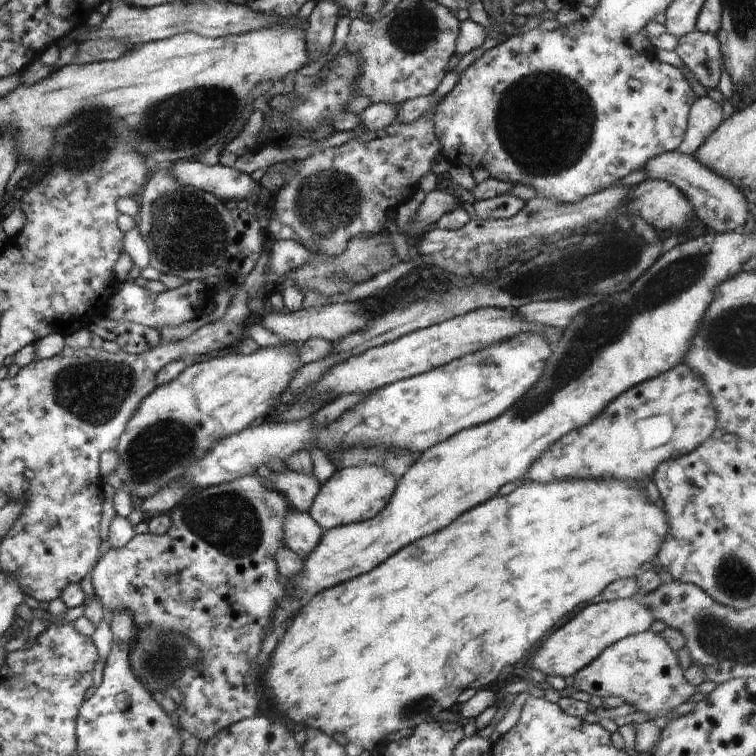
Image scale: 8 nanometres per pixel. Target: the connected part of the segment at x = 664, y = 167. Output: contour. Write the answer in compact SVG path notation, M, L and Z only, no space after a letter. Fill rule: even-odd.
M677 151L666 152L652 158L642 170L648 172L648 178L674 182L694 206L696 216L716 232L740 230L746 225L747 218L752 217L742 190L728 179L714 174L710 168L699 163L694 155L682 155Z

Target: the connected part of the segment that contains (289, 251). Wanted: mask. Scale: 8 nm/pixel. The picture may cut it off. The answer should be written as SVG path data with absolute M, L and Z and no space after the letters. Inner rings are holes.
M276 239L271 246L271 260L266 276L267 284L279 280L306 263L311 263L316 255L308 253L298 242L291 239Z

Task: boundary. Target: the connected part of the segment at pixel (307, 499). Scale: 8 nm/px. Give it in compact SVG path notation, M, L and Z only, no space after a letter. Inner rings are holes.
M289 469L276 472L275 476L272 474L272 479L268 484L283 494L290 507L300 513L310 513L320 488L313 474L299 474Z

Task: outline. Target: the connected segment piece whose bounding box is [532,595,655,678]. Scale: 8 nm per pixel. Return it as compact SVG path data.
M638 595L630 599L589 603L575 618L568 620L564 626L560 626L544 640L544 644L532 658L532 666L536 666L546 676L557 675L563 678L574 676L576 672L583 670L584 666L599 658L608 646L619 642L622 638L647 632L655 622L653 611L637 598Z

